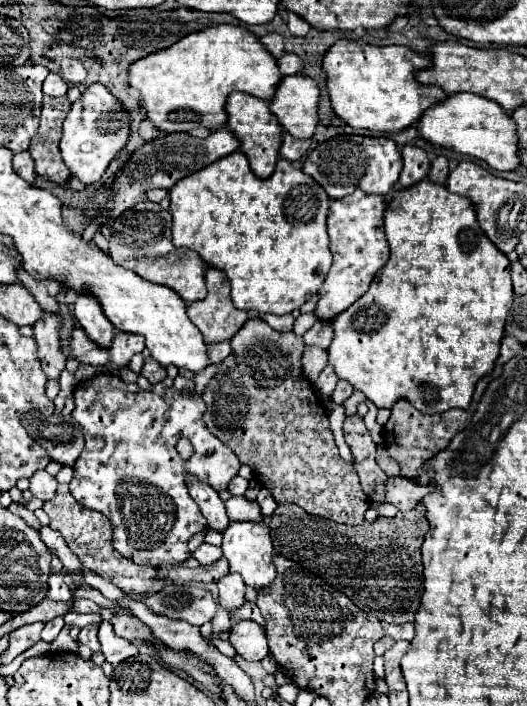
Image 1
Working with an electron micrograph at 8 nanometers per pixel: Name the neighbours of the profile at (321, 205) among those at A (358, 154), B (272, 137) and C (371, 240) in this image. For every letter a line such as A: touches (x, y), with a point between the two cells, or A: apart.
A: touches (318, 183)
B: touches (253, 171)
C: touches (328, 247)

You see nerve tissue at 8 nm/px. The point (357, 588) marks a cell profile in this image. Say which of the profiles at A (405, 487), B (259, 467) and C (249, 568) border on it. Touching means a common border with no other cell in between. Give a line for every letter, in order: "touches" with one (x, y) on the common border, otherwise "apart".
A: touches (406, 511)
B: touches (319, 516)
C: touches (271, 538)

